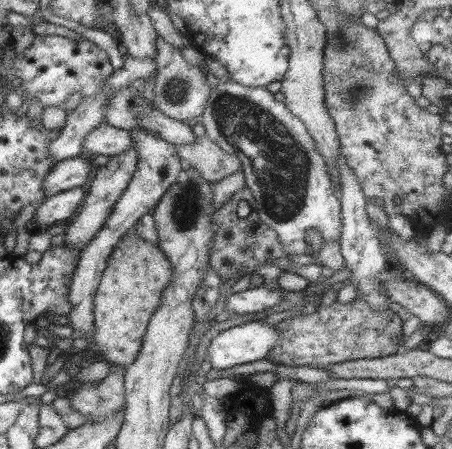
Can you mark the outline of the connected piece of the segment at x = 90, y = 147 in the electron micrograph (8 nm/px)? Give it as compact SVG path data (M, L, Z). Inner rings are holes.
M106 123L98 125L94 131L86 135L82 148L84 153L104 156L116 156L126 153L132 148L131 133Z

